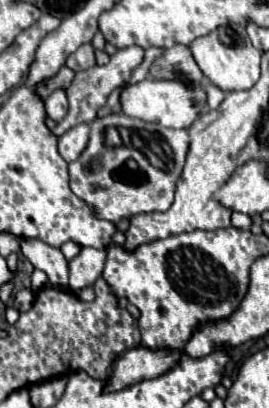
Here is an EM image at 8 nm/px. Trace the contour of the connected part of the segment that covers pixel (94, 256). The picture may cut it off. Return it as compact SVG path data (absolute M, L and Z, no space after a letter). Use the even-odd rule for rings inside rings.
M83 247L81 253L69 261L69 285L77 293L83 287L93 287L101 277L107 253L103 249Z

